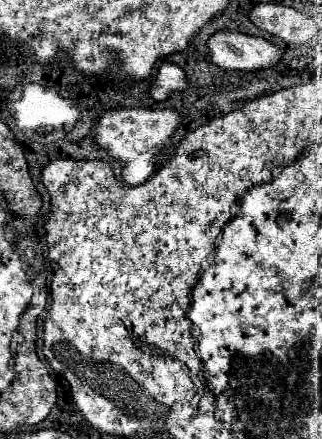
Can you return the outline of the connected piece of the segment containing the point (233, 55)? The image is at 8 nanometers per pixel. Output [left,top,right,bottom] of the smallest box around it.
[207,31,283,71]

